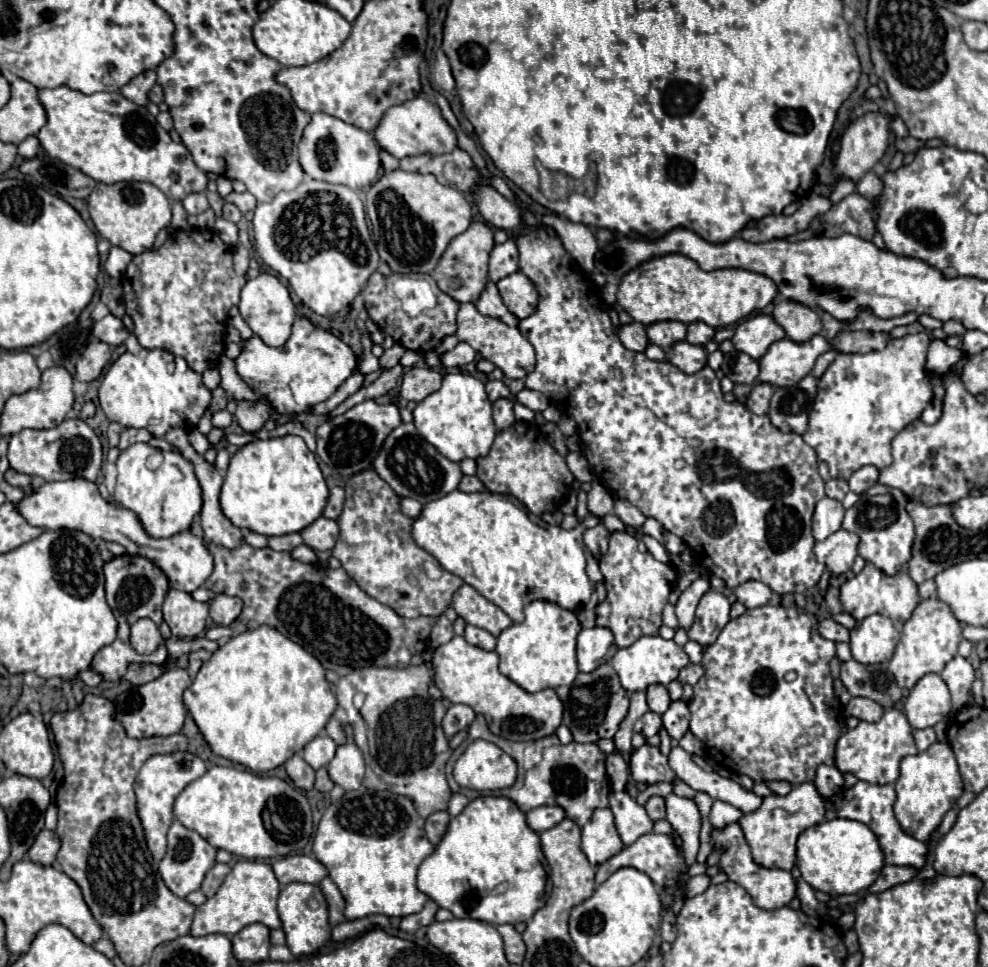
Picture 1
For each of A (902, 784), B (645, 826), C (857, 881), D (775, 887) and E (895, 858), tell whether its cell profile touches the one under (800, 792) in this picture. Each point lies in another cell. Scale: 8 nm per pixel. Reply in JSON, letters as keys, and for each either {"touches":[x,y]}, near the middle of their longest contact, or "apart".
{"A":"apart","B":"apart","C":{"touches":[799,836]},"D":{"touches":[751,853]},"E":{"touches":[825,809]}}

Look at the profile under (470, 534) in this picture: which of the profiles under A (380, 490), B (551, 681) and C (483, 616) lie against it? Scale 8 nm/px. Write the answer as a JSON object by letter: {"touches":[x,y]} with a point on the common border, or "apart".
{"A":{"touches":[419,545]},"B":{"touches":[545,601]},"C":{"touches":[490,600]}}

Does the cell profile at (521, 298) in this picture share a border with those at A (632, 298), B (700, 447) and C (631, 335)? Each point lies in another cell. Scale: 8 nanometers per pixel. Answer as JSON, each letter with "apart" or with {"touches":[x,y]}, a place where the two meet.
{"A":"apart","B":{"touches":[535,289]},"C":"apart"}

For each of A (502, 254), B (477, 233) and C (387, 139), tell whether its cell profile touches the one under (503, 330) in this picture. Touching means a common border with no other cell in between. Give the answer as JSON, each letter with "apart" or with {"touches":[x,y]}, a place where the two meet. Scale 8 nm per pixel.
{"A":"apart","B":{"touches":[467,302]},"C":"apart"}

